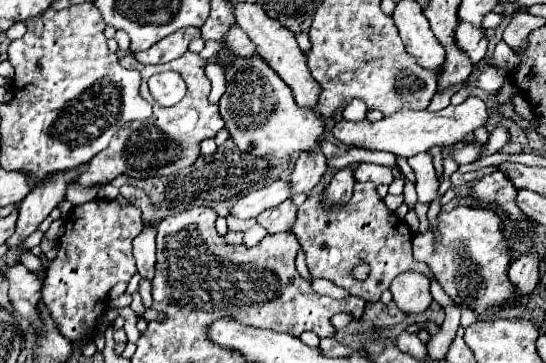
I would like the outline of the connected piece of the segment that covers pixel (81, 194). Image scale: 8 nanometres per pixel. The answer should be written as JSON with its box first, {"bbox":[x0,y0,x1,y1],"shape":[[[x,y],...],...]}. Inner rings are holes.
{"bbox":[66,182,98,206],"shape":[[[70,182],[68,184],[68,192],[66,192],[66,200],[70,200],[74,206],[78,206],[78,204],[84,204],[84,202],[94,200],[96,198],[96,192],[98,192],[98,186],[82,188],[78,182]]]}

